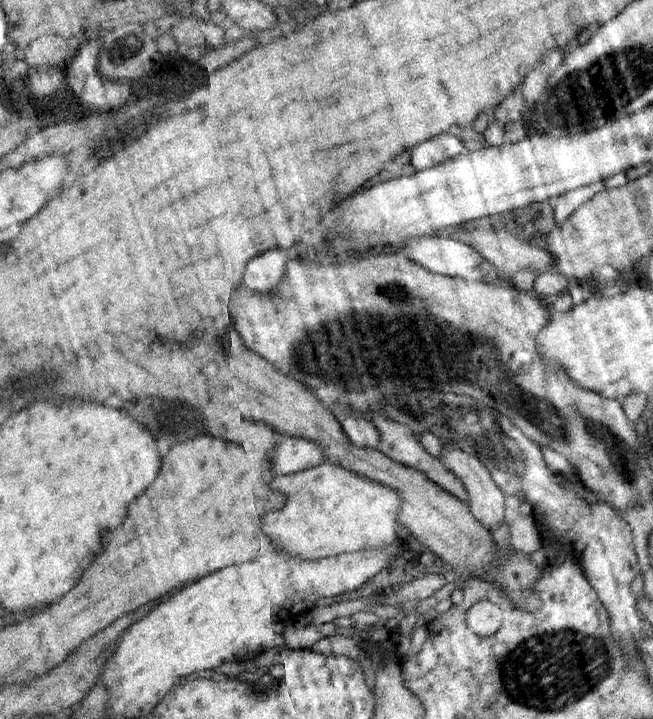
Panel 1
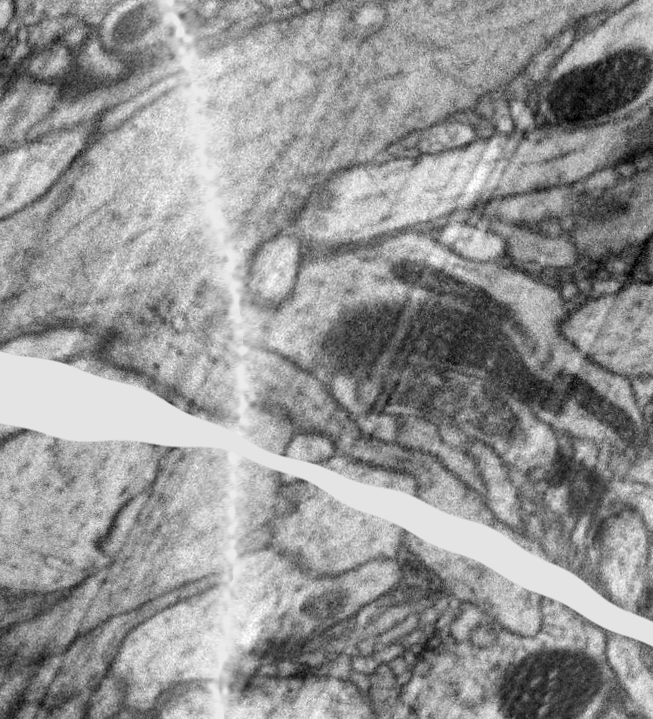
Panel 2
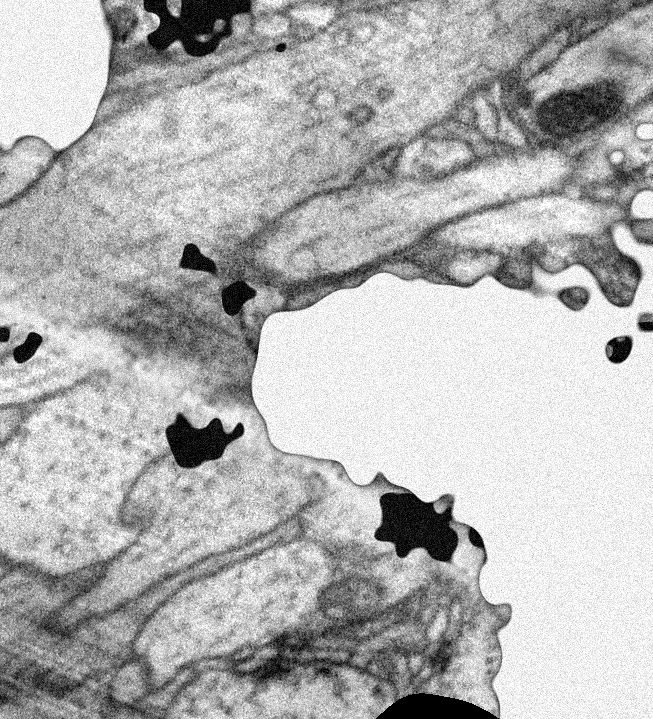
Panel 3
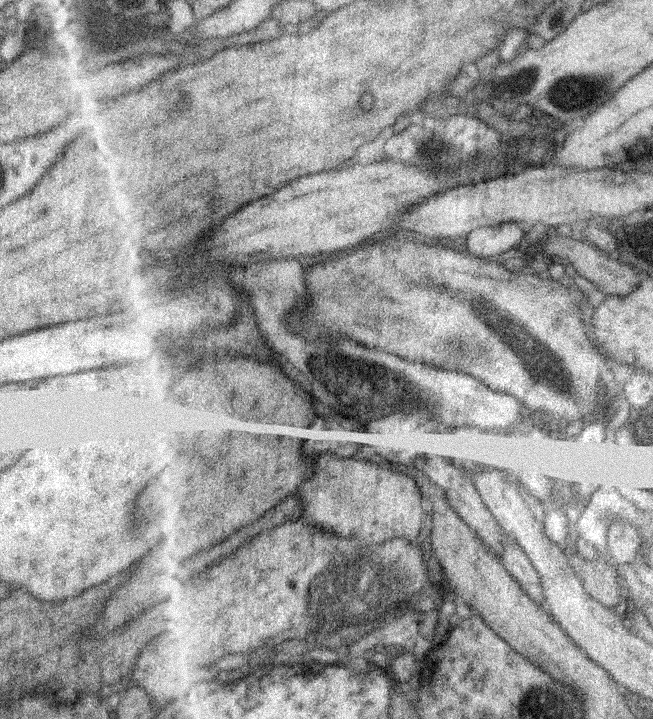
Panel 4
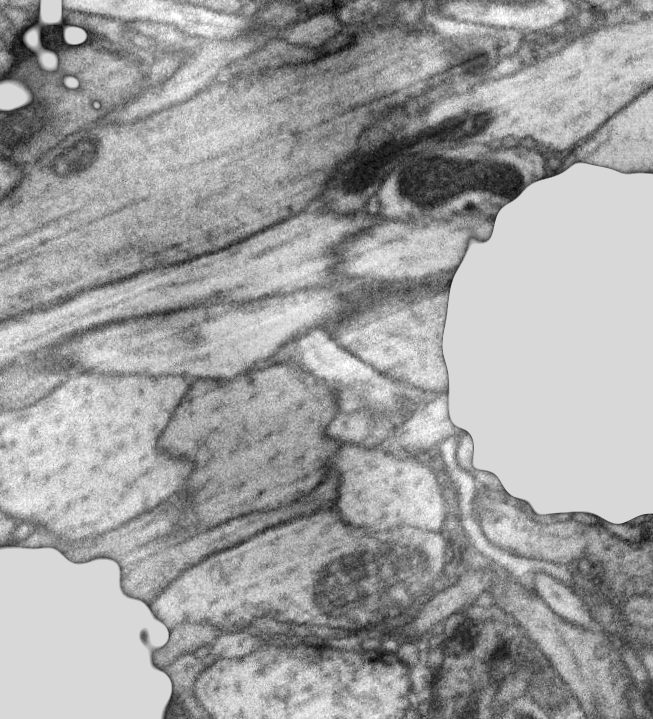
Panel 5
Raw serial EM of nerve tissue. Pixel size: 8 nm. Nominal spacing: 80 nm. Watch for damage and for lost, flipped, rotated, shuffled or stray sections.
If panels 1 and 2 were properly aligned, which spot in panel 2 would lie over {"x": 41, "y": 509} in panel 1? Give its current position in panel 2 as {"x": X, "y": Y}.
{"x": 31, "y": 526}

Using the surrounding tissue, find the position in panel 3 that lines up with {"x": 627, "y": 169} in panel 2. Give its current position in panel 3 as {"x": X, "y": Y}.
{"x": 615, "y": 184}

